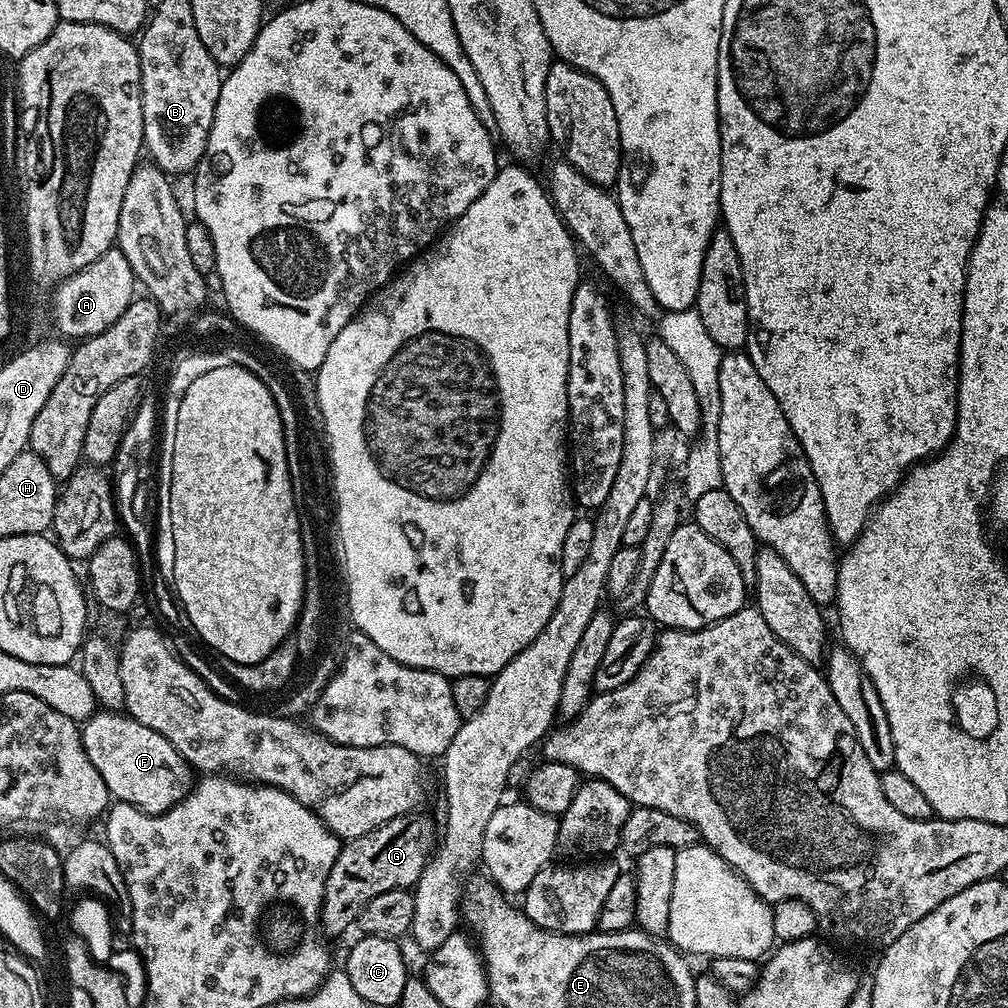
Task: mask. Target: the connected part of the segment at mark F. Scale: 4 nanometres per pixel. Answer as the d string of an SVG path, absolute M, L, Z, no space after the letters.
M97 710L83 721L80 728L82 746L86 750L86 758L102 774L102 782L106 782L109 797L115 798L119 803L132 804L135 808L140 808L144 812L149 812L151 816L162 814L170 810L178 802L182 802L194 783L194 769L188 761L182 758L182 754L162 734L150 730L150 726L142 726L132 716L123 711L109 712L107 710Z

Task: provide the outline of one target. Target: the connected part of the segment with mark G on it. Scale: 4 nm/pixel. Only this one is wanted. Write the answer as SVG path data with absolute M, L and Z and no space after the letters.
M420 814L390 818L390 822L370 830L370 834L362 834L358 838L341 843L338 858L334 858L334 866L330 866L330 874L326 878L320 907L320 927L325 937L340 936L351 924L353 927L359 921L362 910L366 902L370 902L370 898L378 898L378 894L386 894L386 890L395 888L411 889L418 882L422 870L433 855L434 844L432 846L431 818L416 815Z

